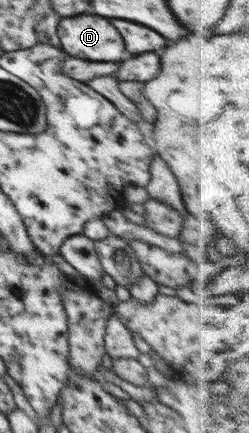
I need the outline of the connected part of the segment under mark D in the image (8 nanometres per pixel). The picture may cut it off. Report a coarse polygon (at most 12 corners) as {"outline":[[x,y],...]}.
{"outline":[[100,16],[62,18],[64,50],[82,60],[118,62],[118,30]]}

